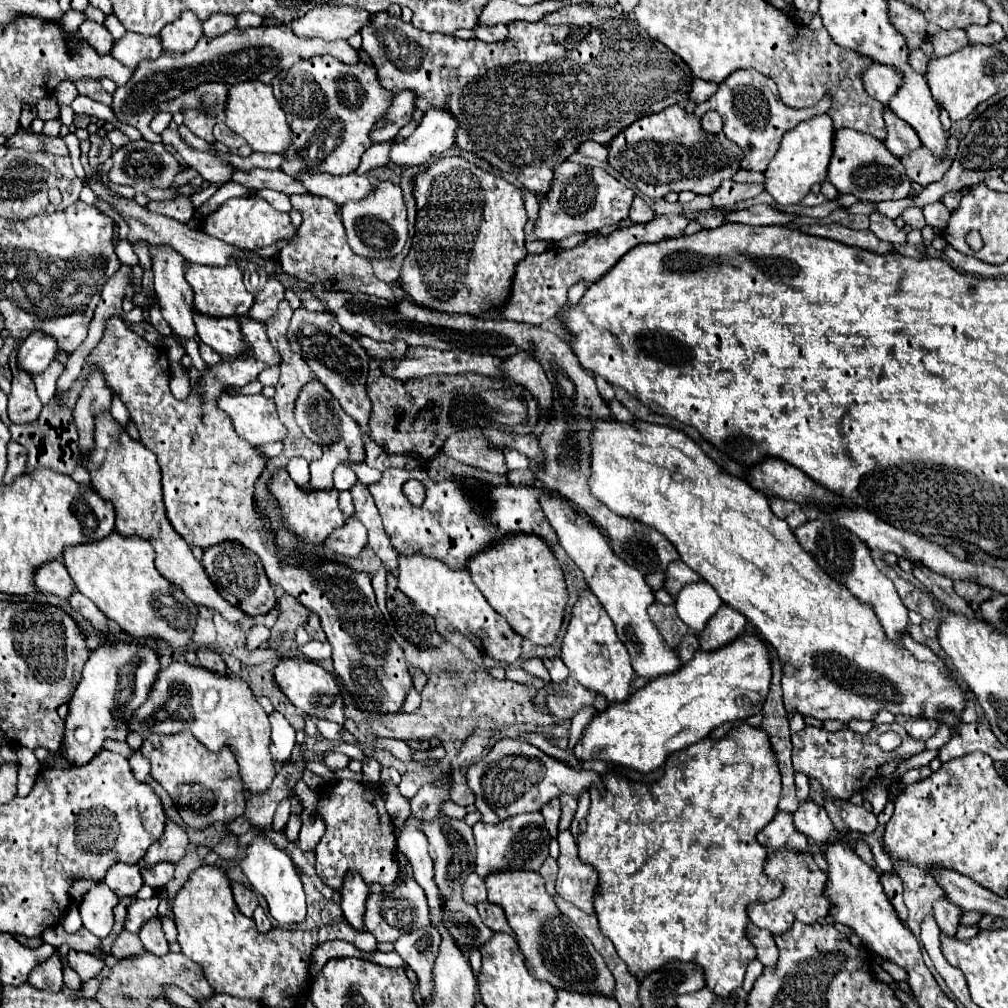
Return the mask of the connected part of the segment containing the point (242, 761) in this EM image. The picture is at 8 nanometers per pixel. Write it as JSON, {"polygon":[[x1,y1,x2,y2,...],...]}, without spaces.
{"polygon":[[174,661,158,673,152,685,148,701,136,711,130,731,138,731,144,737,150,733,180,733,190,731,202,745,218,751,222,745,230,745,236,755,242,783,250,795,260,795,272,785,276,771,268,751,270,723,264,709,256,703,248,685,234,675,214,675,202,667]]}

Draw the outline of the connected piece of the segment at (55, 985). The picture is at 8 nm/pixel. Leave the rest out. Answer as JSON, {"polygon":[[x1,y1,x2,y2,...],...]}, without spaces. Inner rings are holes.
{"polygon":[[58,949,54,951,54,955,46,963,42,963,40,967,36,967,30,973,28,983,32,983,34,987,40,987,40,989,50,989,54,993,60,991,60,987,62,987,62,963,58,957]]}

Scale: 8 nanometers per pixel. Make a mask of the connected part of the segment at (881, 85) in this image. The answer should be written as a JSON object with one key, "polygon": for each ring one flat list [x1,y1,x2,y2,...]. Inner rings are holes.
{"polygon":[[872,65,864,73,862,81,868,95,886,105,892,99,892,95,896,95,896,91,900,89,900,83,904,83,904,77,900,77,898,71,892,71,892,67]]}

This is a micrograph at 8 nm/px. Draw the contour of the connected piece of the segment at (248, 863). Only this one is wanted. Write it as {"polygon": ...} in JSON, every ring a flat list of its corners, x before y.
{"polygon":[[256,837,244,851,244,857,240,861,240,867,248,881,252,883,252,889,260,895,264,895,270,915,278,923,304,923,306,921,306,899,300,875,296,867,292,865,292,859,286,851,276,849,268,839]]}

